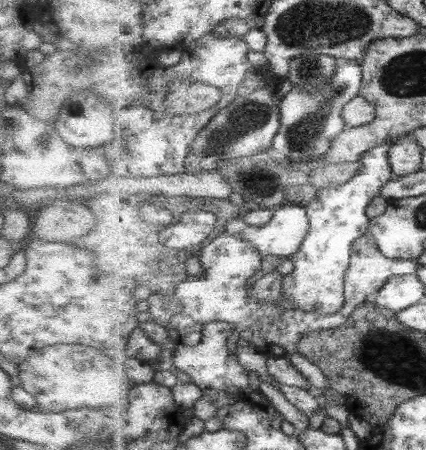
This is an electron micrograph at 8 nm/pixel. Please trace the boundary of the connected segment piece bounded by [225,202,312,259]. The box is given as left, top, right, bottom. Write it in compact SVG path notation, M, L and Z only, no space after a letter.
M289 202L283 207L273 210L274 215L269 224L263 226L254 226L239 216L227 220L227 233L233 233L237 237L243 237L245 241L249 241L253 247L259 249L259 253L266 259L280 258L286 259L301 250L303 241L307 238L307 234L311 230L310 216L307 209L303 205Z

